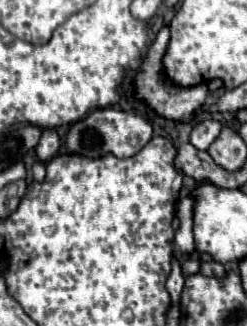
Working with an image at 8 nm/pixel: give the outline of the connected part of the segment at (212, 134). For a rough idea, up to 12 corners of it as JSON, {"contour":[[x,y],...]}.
{"contour":[[219,121],[197,123],[191,145],[207,151],[221,133]]}

